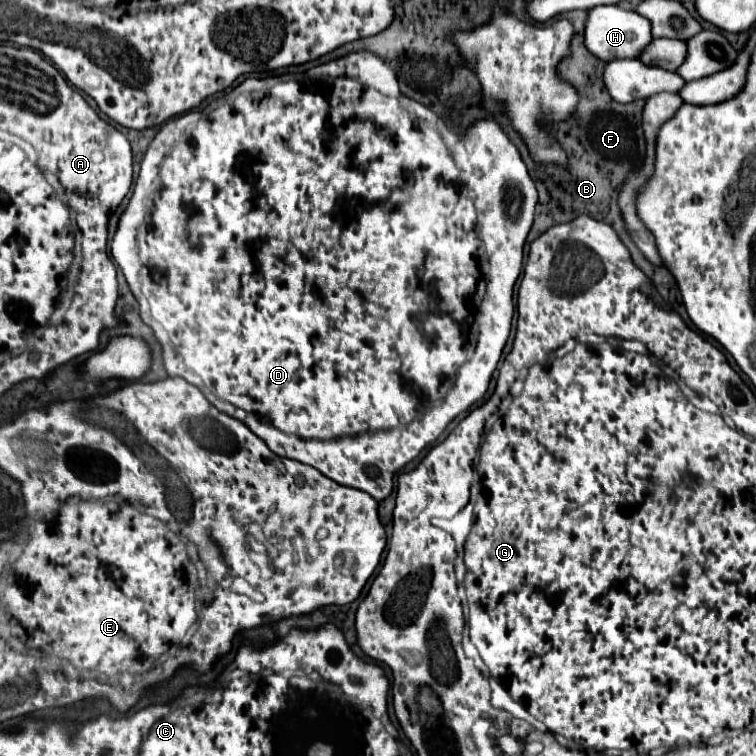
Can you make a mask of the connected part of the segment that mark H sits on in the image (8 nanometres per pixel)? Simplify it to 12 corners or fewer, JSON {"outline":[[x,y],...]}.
{"outline":[[620,6],[588,10],[586,48],[604,62],[638,60],[652,24]]}

